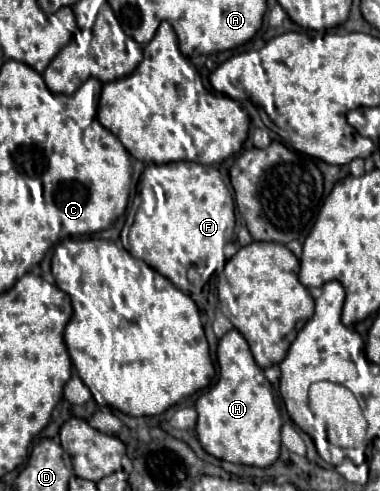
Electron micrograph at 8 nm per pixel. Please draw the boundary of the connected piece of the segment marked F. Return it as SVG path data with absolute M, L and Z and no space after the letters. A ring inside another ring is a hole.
M192 161L150 164L140 182L131 204L134 212L128 214L120 234L124 249L129 252L130 232L132 257L148 263L180 291L200 293L208 277L224 267L224 247L234 233L234 199L220 171Z

